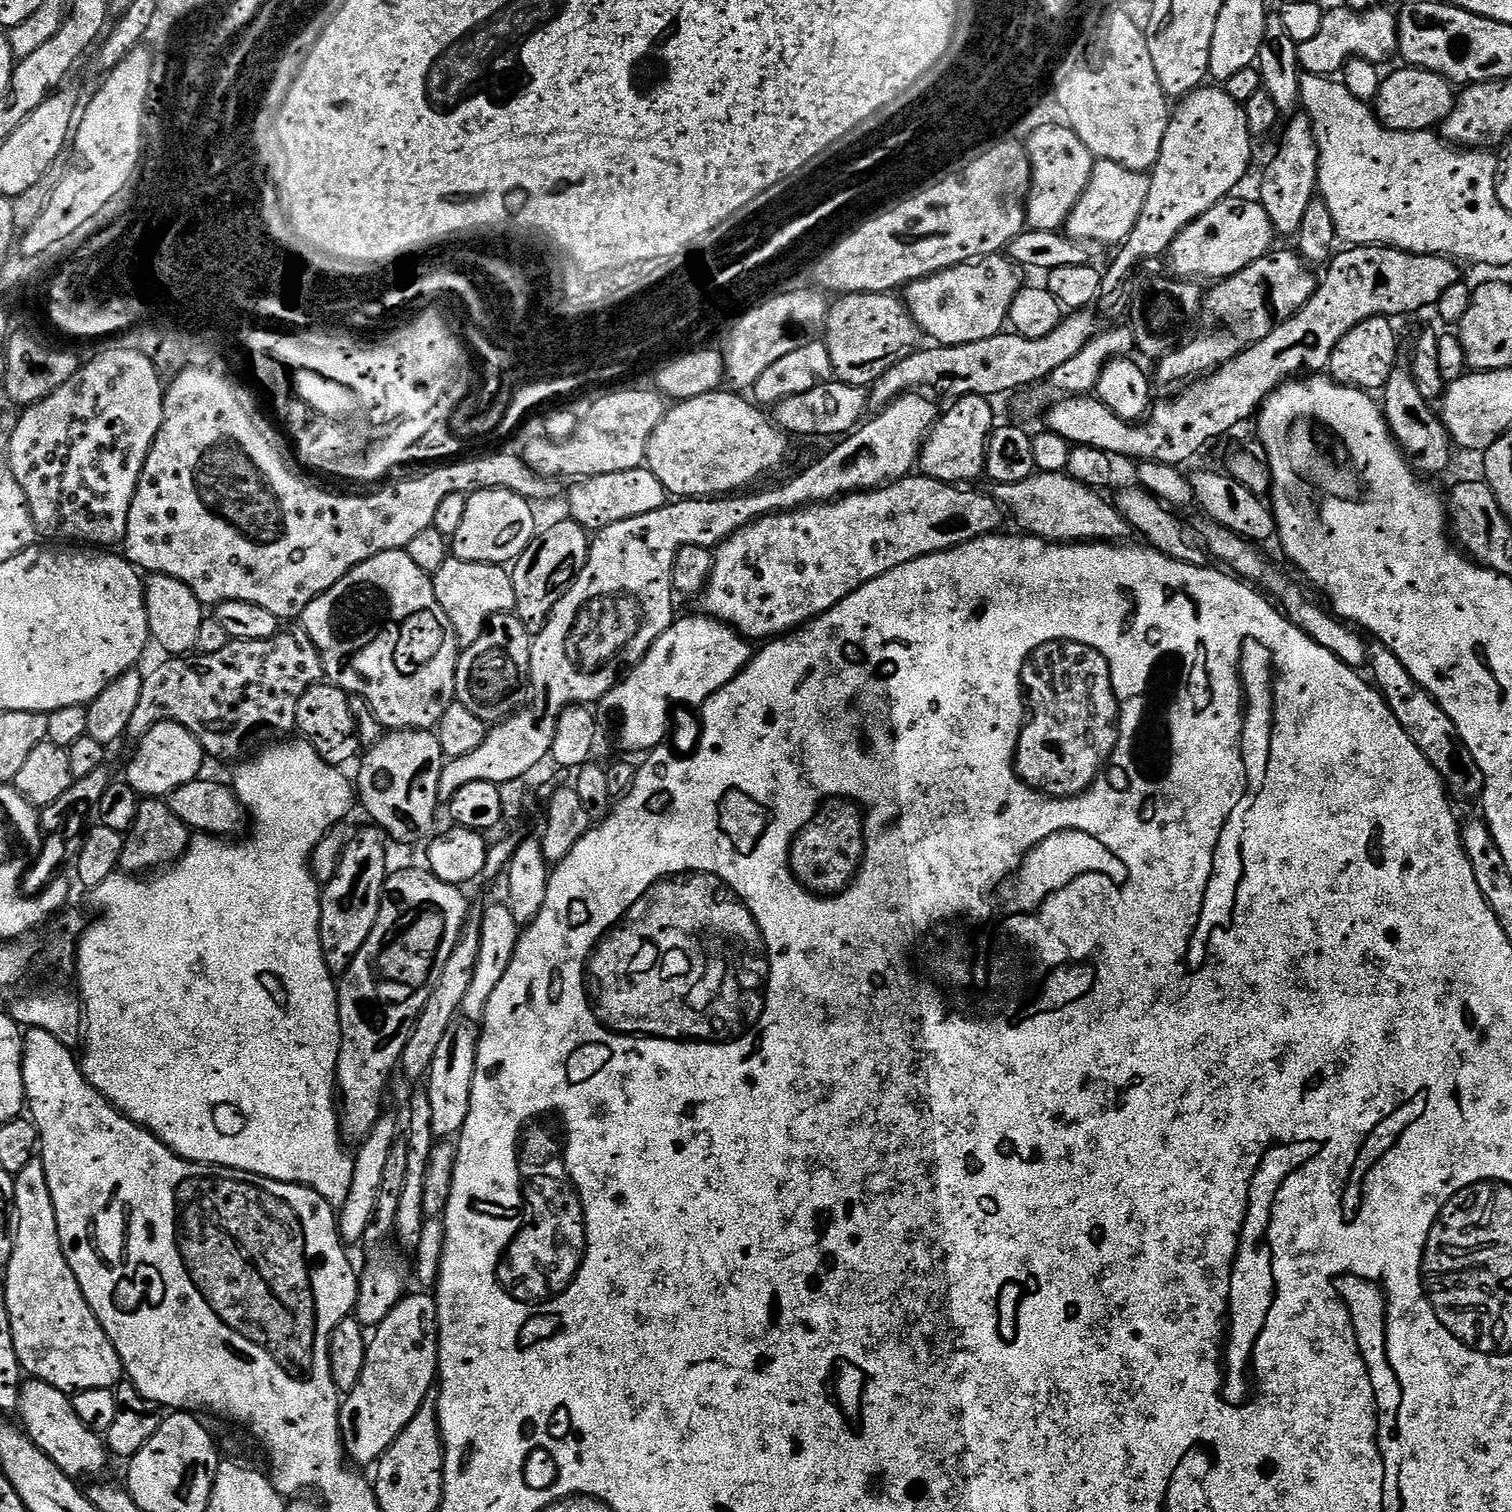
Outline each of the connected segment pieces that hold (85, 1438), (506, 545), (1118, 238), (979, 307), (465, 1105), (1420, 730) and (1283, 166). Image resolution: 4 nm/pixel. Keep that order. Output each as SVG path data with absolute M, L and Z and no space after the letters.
M29 1379L20 1390L19 1416L19 1423L28 1433L28 1437L36 1443L38 1450L45 1452L70 1477L99 1477L96 1475L107 1466L108 1460L110 1461L105 1441L88 1429L82 1418L78 1418L72 1405L72 1396L67 1392L41 1380Z
M481 488L468 496L462 526L450 537L451 555L466 562L511 565L526 550L538 531L533 505L505 488Z
M1096 160L1092 168L1092 181L1068 219L1067 237L1077 242L1089 240L1092 244L1123 244L1146 206L1150 184L1151 179L1145 173L1126 170L1126 166L1118 166L1118 162Z
M1007 255L982 256L975 262L959 264L936 272L932 276L916 280L903 289L902 299L907 304L908 312L919 326L921 333L927 339L928 336L932 339L929 341L940 346L982 342L982 338L994 338L998 333L1005 331L1010 306L1022 287L1020 274L1022 274L1021 269Z
M465 1017L451 1024L442 1043L438 1046L426 1080L426 1089L432 1109L432 1130L435 1139L455 1137L466 1122L470 1110L470 1094L473 1090L479 1044L479 1025Z
M1379 642L1368 644L1367 667L1372 668L1371 679L1378 689L1384 701L1390 706L1390 710L1398 718L1402 730L1410 734L1410 742L1422 750L1422 754L1438 770L1438 774L1444 779L1444 786L1448 789L1449 797L1453 801L1472 800L1483 797L1484 775L1474 762L1470 750L1462 742L1458 734L1458 726L1450 722L1450 714L1442 710L1442 706L1434 699L1423 686L1412 676L1410 670L1398 660L1398 654Z
M1307 114L1293 115L1291 120L1292 125L1289 126L1276 157L1269 162L1268 169L1260 180L1260 196L1258 195L1258 203L1266 210L1266 214L1270 214L1272 227L1281 237L1295 237L1299 233L1306 206L1310 206L1318 192L1320 154L1312 120Z

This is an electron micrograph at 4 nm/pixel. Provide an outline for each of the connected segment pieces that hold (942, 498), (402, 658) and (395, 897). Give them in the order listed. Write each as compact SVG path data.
M909 474L894 484L885 484L883 488L867 492L854 492L835 502L810 504L794 512L762 516L715 549L712 577L698 600L704 607L701 608L703 615L735 628L752 642L779 638L815 620L823 612L829 612L838 606L838 602L866 586L866 582L894 570L894 566L906 566L906 562L999 533L1004 516L1006 520L1005 509L987 491L968 491L972 490L944 484L923 474Z
M390 550L354 566L350 574L346 574L332 587L326 590L310 606L306 606L302 617L302 627L306 634L318 646L320 657L324 663L324 674L329 684L336 684L343 692L360 696L372 707L372 713L380 719L381 724L388 730L432 730L440 723L442 714L456 700L456 667L460 661L462 646L454 634L454 626L450 626L450 618L446 618L446 610L438 606L438 598L434 594L432 576L427 573L425 566L414 563L414 555L408 550Z
M424 866L393 871L384 884L377 921L357 957L350 963L348 972L339 981L340 1057L336 1082L342 1101L342 1132L349 1141L363 1141L385 1111L384 1095L388 1092L392 1071L400 1068L400 1056L406 1050L406 1042L410 1042L410 1034L426 1002L430 1002L430 994L434 994L434 986L438 986L438 978L442 978L442 970L450 954L454 954L454 946L458 946L464 926L470 919L468 900L460 892L463 891L457 885L447 884Z

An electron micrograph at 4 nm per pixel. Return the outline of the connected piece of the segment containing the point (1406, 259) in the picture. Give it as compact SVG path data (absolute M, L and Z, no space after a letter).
M1348 246L1337 251L1327 265L1328 273L1317 283L1316 293L1286 322L1282 322L1266 338L1256 344L1249 344L1243 352L1230 362L1209 372L1207 376L1192 381L1183 390L1175 393L1174 399L1164 398L1164 401L1153 403L1151 412L1143 422L1128 424L1118 414L1114 414L1095 395L1069 396L1055 401L1047 409L1047 431L1066 438L1069 444L1075 446L1090 446L1107 452L1113 458L1129 456L1135 462L1153 460L1159 464L1174 464L1184 466L1187 460L1192 460L1211 440L1227 434L1231 428L1239 426L1243 420L1250 421L1260 411L1275 388L1293 378L1305 374L1320 374L1325 371L1332 357L1332 352L1362 322L1375 316L1408 316L1411 312L1420 312L1423 308L1431 309L1450 286L1461 283L1461 265L1446 256L1423 256L1420 253L1401 252L1391 247L1353 247Z

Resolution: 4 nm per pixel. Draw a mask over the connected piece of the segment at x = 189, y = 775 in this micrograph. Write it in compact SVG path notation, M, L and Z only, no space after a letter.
M158 722L135 745L136 753L128 764L128 784L142 798L167 798L191 780L197 779L204 768L204 747L181 724Z

